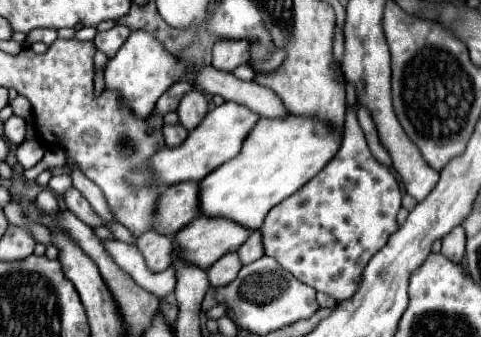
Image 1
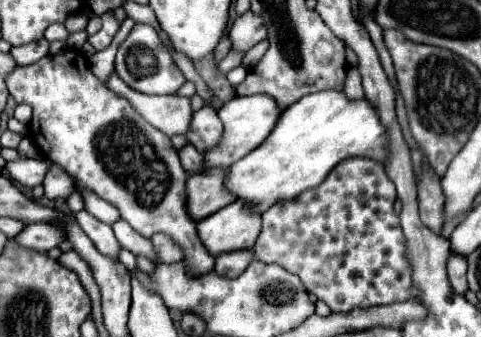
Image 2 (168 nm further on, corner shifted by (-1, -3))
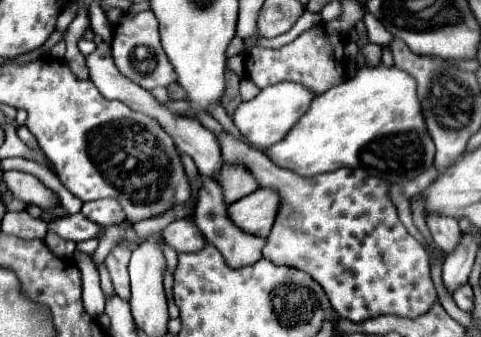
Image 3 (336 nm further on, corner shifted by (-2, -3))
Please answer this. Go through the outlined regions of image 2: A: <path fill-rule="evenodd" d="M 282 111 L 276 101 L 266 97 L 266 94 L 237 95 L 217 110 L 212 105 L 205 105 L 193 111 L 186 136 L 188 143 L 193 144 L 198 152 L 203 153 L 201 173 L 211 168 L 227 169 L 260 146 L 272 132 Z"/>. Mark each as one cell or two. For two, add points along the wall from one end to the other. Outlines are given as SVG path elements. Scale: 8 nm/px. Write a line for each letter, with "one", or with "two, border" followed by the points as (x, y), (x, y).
A: two, border (217, 110), (217, 115), (222, 124), (222, 131), (217, 142), (202, 152)

